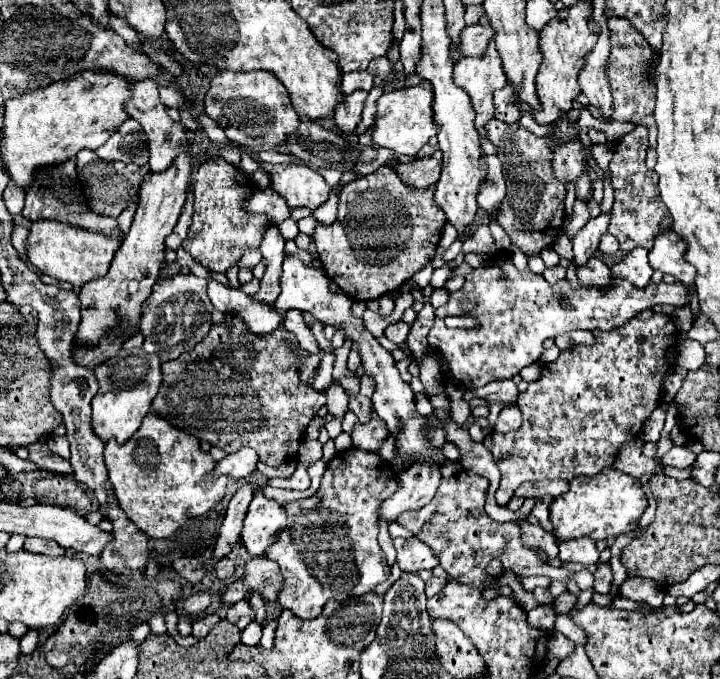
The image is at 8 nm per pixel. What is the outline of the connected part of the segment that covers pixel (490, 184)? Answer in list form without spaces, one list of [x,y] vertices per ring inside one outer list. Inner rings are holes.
[[[482,156],[480,164],[486,168],[486,178],[480,184],[478,192],[478,206],[488,210],[490,216],[494,216],[500,200],[504,198],[504,172],[498,156]]]

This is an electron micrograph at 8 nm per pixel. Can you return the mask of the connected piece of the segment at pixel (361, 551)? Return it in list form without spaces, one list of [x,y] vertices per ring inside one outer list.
[[[348,450],[348,464],[328,464],[314,496],[286,504],[288,526],[266,552],[280,564],[284,592],[278,602],[298,618],[316,618],[328,600],[348,600],[372,592],[388,580],[390,566],[378,546],[378,508],[398,490],[396,474],[382,456]]]

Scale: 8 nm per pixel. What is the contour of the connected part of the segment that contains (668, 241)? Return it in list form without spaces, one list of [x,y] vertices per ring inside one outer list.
[[[664,228],[654,238],[654,248],[648,252],[650,266],[654,270],[660,270],[662,274],[672,274],[684,284],[692,284],[696,270],[684,260],[684,250],[686,244],[682,242],[682,238],[676,232]]]

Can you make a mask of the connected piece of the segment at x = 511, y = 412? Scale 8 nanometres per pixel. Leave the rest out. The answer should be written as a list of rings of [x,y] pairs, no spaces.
[[[512,404],[512,406],[508,406],[508,408],[504,408],[504,410],[500,412],[494,430],[500,432],[500,434],[506,434],[506,432],[510,432],[510,430],[520,428],[520,424],[522,424],[522,414],[520,414],[518,406]]]

